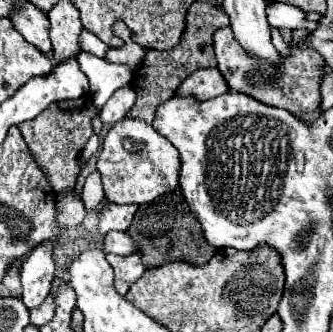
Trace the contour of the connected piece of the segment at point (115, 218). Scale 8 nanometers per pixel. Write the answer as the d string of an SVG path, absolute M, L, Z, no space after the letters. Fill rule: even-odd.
M107 204L101 214L99 214L99 232L105 236L107 232L119 230L125 232L131 226L131 220L135 216L137 206L129 204L129 206L119 206L119 204Z

